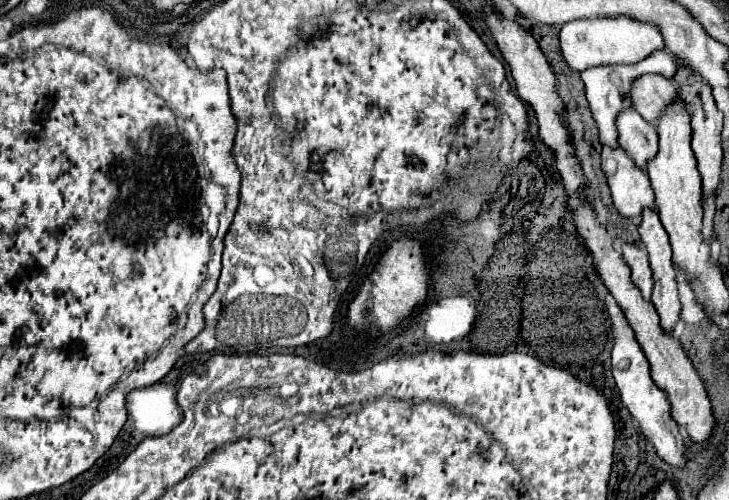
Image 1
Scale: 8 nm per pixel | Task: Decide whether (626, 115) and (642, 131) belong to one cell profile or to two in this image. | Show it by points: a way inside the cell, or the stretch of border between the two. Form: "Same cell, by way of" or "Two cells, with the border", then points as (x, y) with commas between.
Same cell, by way of (636, 121)

